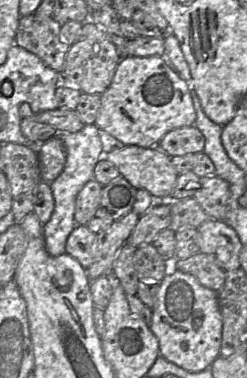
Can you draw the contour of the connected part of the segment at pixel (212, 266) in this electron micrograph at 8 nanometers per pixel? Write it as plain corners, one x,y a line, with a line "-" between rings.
201,252
178,260
174,267
176,270
193,275
201,285
217,292
225,283
226,271
209,255

